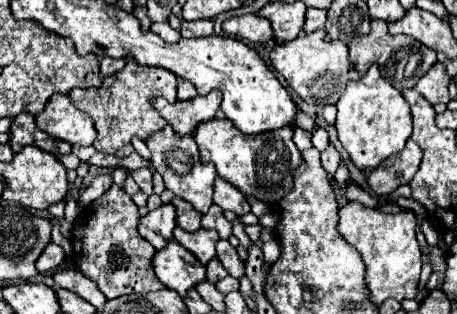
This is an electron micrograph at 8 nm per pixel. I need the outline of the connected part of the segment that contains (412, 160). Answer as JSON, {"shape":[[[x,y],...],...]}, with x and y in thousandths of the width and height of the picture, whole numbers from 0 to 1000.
{"shape":[[[893,443],[888,468],[880,475],[880,487],[853,500],[845,519],[836,519],[832,532],[823,532],[810,557],[805,557],[805,589],[810,602],[832,621],[845,627],[849,615],[858,615],[867,596],[897,583],[897,570],[906,564],[906,551],[915,545],[923,506],[923,481],[919,468]]]}

